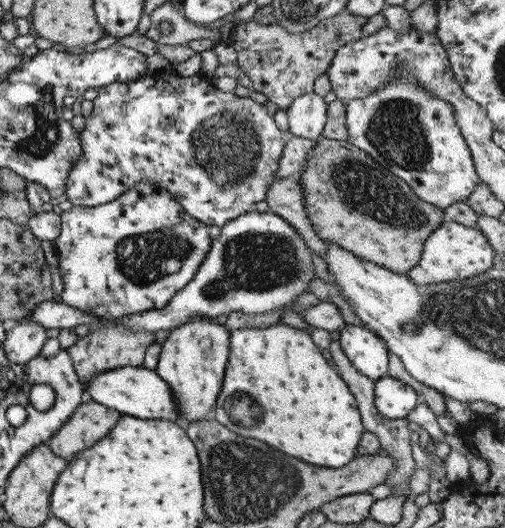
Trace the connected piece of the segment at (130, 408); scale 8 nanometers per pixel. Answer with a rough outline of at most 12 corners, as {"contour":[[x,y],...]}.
{"contour":[[154,370],[96,374],[84,392],[121,415],[180,423]]}

